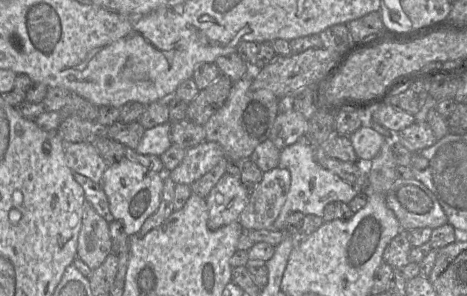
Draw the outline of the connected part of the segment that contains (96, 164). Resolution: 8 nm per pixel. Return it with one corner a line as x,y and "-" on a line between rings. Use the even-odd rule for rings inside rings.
65,143
65,158
68,167
75,173
100,183
108,167
92,143

